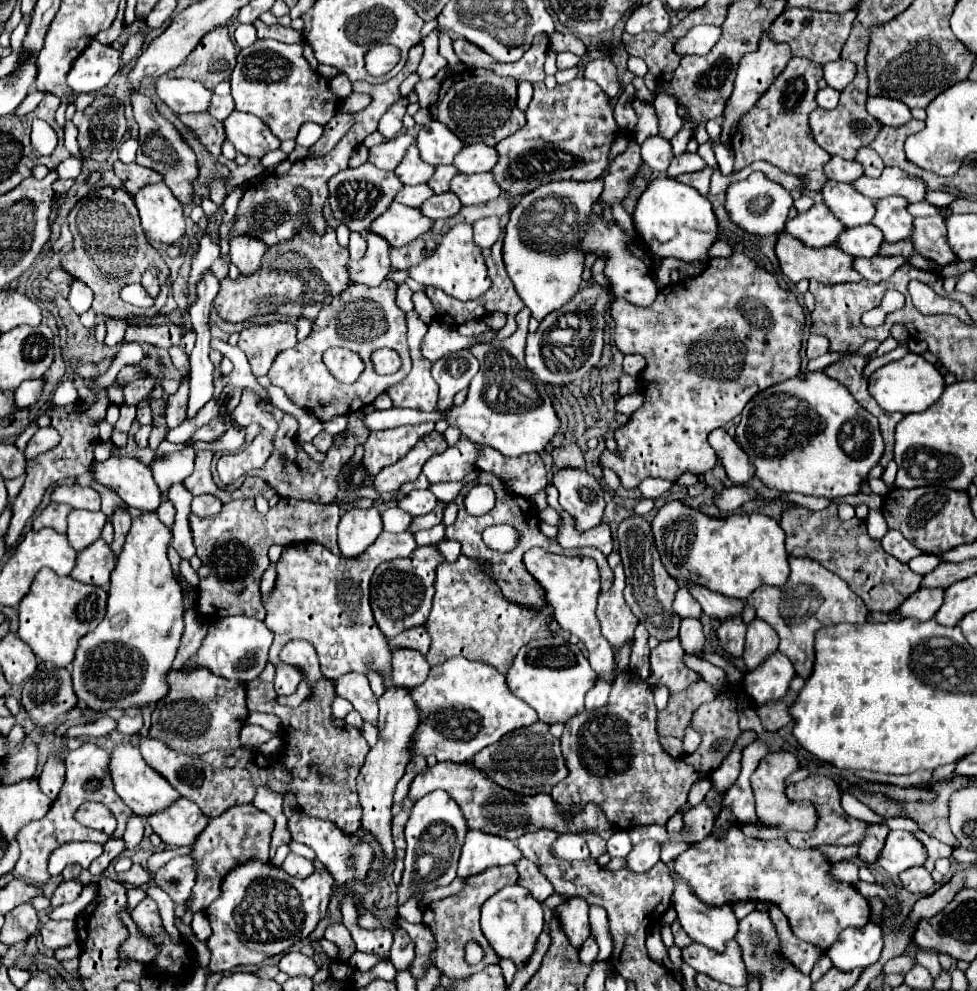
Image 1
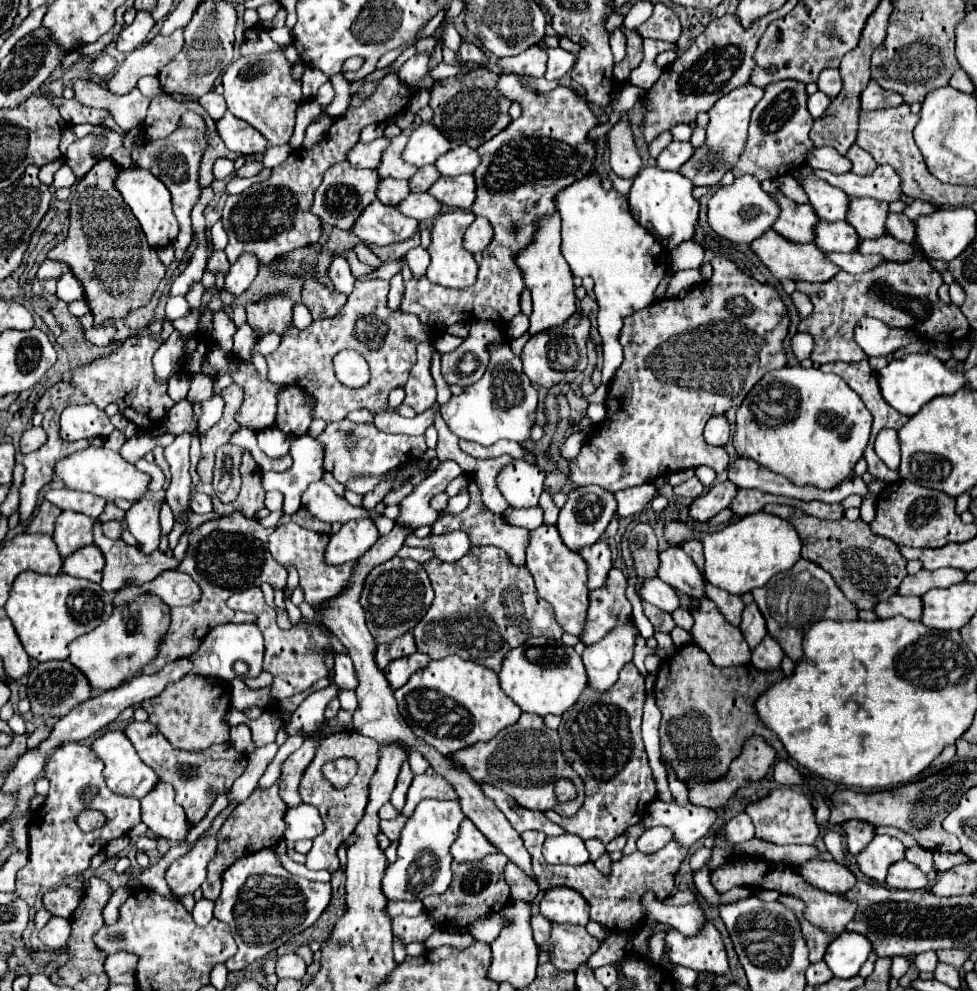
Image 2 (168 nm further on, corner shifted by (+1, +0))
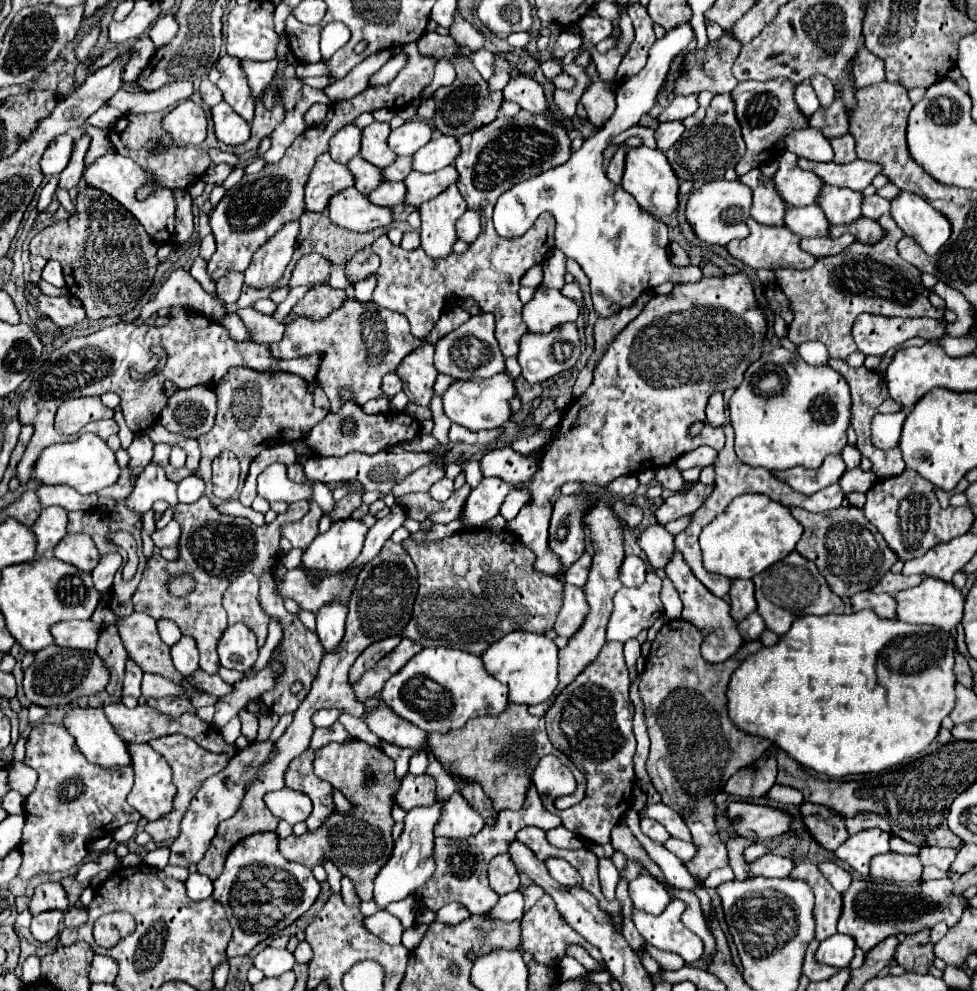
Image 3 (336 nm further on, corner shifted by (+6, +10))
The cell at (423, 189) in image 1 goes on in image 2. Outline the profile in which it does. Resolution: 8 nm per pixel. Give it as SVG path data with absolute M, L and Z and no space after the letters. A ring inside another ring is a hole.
M395 178L379 180L379 194L377 194L379 202L397 206L403 198L407 198L407 194L409 194L409 186L405 180L395 180Z

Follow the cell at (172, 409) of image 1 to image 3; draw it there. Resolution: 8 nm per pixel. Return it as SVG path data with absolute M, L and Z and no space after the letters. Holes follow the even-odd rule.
M212 386L180 388L160 412L160 424L186 438L198 438L214 426L216 392Z

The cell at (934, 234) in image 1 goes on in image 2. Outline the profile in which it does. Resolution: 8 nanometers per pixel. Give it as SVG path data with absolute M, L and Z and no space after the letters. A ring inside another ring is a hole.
M889 212L887 234L891 234L893 238L897 238L901 242L911 242L911 240L915 240L915 224L905 214Z

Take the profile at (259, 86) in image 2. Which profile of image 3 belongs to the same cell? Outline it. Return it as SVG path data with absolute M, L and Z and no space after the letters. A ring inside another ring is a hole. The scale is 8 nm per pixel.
M222 56L216 64L218 72L222 74L218 80L218 88L224 94L224 100L246 120L252 122L254 118L254 98L250 96L248 78L240 66L240 58Z

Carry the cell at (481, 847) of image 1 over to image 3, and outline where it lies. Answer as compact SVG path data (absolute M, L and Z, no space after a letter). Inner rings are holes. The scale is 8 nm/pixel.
M454 792L454 796L450 796L450 800L446 802L442 820L438 822L434 834L444 838L470 838L482 828L484 820L470 808L470 804L458 792Z

